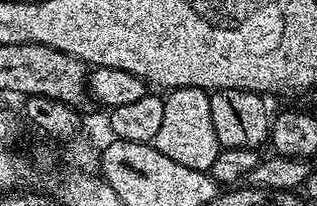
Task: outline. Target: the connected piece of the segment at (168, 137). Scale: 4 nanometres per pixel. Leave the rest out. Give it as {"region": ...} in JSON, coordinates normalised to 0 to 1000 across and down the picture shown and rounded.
{"region":[[[615,417],[539,432],[521,461],[517,587],[505,597],[505,641],[492,641],[479,704],[517,757],[587,816],[659,835],[669,777],[681,777],[694,723],[681,680],[681,621],[669,621],[662,456]]]}

